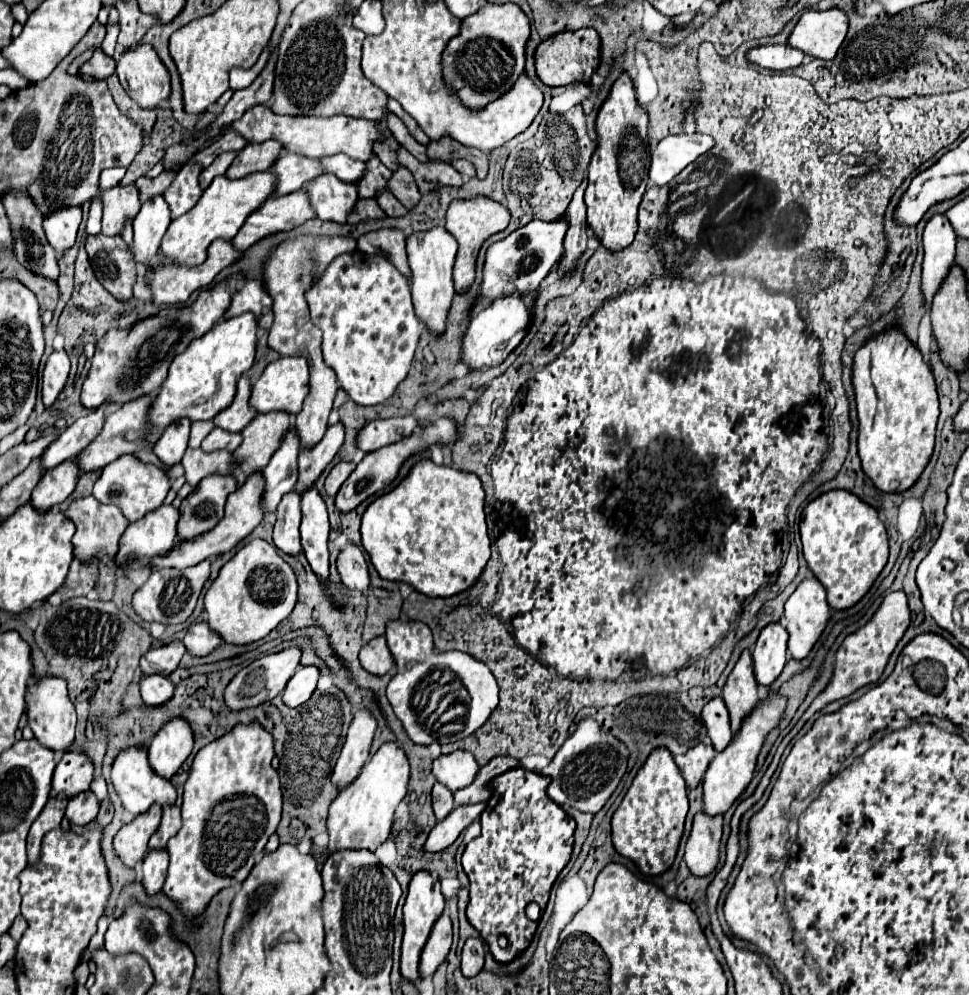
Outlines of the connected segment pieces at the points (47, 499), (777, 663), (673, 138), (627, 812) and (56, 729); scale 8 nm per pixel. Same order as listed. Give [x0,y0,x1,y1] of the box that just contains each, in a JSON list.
[[30,459,80,511],[752,623,786,685],[650,135,714,187],[612,747,688,875],[28,675,76,751]]

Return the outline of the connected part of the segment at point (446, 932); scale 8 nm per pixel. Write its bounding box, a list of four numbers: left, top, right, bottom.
[420,911,452,979]

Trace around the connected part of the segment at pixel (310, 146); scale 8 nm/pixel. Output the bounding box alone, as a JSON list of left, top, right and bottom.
[222,105,380,159]

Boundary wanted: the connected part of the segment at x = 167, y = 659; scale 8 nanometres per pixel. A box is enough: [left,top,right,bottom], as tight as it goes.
[140,641,186,675]

